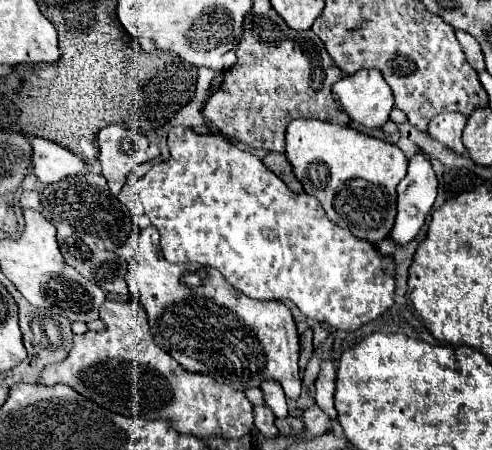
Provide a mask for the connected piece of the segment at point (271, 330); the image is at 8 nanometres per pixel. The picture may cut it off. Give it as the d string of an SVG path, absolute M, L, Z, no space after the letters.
M154 226L134 234L124 248L118 248L118 256L128 262L128 284L134 298L144 306L154 340L174 356L174 360L188 372L206 374L234 390L248 390L260 386L266 380L274 380L284 388L286 398L298 400L302 392L302 378L298 368L300 358L300 336L292 318L290 308L284 302L258 302L248 298L234 286L230 286L224 276L210 266L202 264L170 264L162 256L158 230Z

